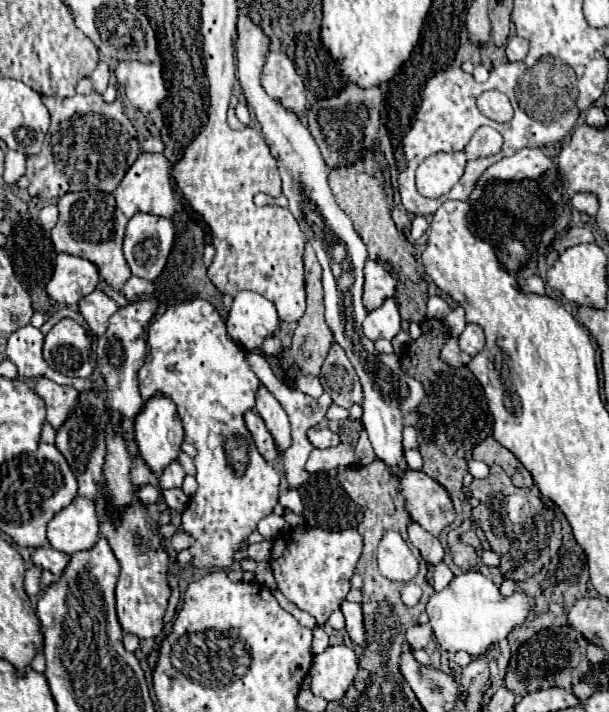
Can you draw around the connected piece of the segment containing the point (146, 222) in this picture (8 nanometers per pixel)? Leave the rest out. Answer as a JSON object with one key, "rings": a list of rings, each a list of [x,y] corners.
{"rings":[[[138,213],[138,215],[130,217],[130,221],[126,225],[126,235],[124,235],[124,257],[128,261],[132,275],[154,281],[166,265],[166,259],[174,245],[174,233],[176,233],[174,223],[166,217],[146,215],[146,213]]]}

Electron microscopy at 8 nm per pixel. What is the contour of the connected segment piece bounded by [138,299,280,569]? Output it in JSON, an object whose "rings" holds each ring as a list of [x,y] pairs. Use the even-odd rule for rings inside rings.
{"rings":[[[204,299],[174,305],[164,315],[154,319],[148,327],[148,345],[152,361],[144,363],[140,369],[140,395],[146,401],[154,393],[166,393],[178,407],[178,415],[184,425],[184,441],[198,449],[194,459],[198,471],[198,491],[182,513],[182,527],[194,539],[194,543],[188,547],[192,565],[198,569],[230,569],[234,563],[234,553],[244,545],[248,535],[256,531],[258,521],[270,515],[278,503],[280,475],[258,453],[250,431],[244,425],[244,413],[256,405],[260,381],[246,363],[244,349],[230,339],[218,311]]]}

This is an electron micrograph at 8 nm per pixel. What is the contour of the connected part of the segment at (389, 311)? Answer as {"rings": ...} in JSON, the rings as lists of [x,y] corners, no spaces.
{"rings":[[[386,299],[382,307],[370,311],[362,323],[362,331],[370,341],[392,339],[400,331],[400,315],[394,299]]]}

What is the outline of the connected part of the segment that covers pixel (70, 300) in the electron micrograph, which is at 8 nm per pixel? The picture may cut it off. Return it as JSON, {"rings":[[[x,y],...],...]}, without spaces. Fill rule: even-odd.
{"rings":[[[58,253],[56,269],[54,269],[54,275],[52,275],[46,291],[48,291],[48,297],[60,305],[76,305],[82,297],[90,295],[96,289],[98,281],[100,281],[100,273],[98,273],[98,267],[94,267],[94,263],[90,263],[88,259],[76,257],[76,255]]]}

